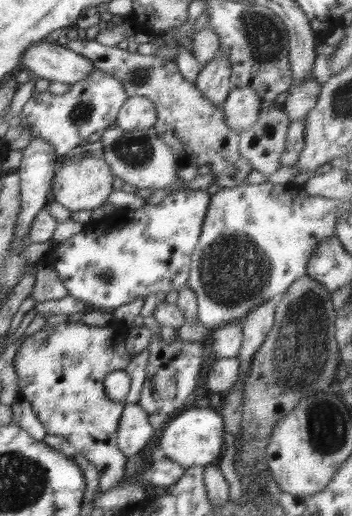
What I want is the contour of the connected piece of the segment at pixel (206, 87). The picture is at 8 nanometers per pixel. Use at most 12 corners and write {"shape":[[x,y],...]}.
{"shape":[[218,55],[198,73],[196,89],[220,106],[231,91],[230,59]]}

